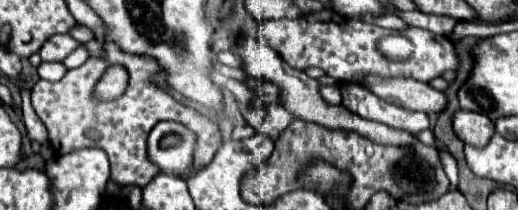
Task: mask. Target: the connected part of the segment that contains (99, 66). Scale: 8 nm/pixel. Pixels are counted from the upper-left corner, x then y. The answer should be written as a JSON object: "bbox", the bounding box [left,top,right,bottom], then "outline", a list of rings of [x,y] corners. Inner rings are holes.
{"bbox":[32,42,222,186],"outline":[[[114,42],[104,44],[102,58],[90,56],[82,66],[68,70],[66,76],[58,82],[48,82],[39,79],[32,87],[32,106],[40,120],[46,124],[50,134],[50,144],[56,154],[68,154],[80,148],[102,148],[106,150],[111,166],[112,180],[120,184],[136,184],[146,186],[156,174],[158,168],[146,158],[146,138],[156,122],[160,120],[178,120],[192,128],[198,136],[196,144],[196,160],[198,164],[208,164],[214,152],[222,144],[222,134],[216,120],[200,114],[198,110],[184,106],[176,98],[172,98],[166,90],[152,82],[152,76],[158,74],[162,68],[154,58],[138,56],[138,54],[124,54],[124,50],[116,48]],[[122,64],[130,74],[128,90],[112,100],[112,102],[98,102],[92,100],[92,88],[96,80],[104,74],[106,66]]]}

